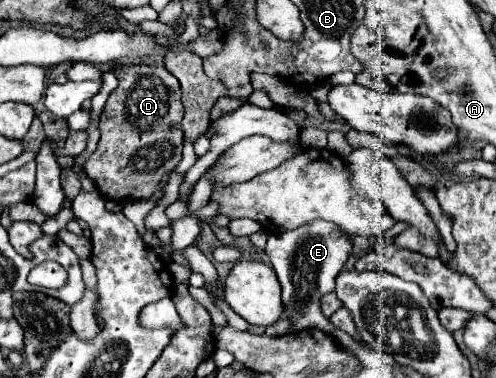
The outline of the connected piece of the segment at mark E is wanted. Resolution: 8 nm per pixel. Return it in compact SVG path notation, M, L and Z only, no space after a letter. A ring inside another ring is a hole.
M323 221L297 227L295 231L271 235L267 239L265 253L269 255L271 265L281 283L283 289L281 299L285 313L289 313L291 317L289 333L297 333L305 329L321 329L327 333L327 329L333 329L331 321L323 315L319 301L325 293L331 293L335 289L335 277L343 269L349 251L351 251L351 243L347 241L347 235L343 235L333 223L323 223Z

